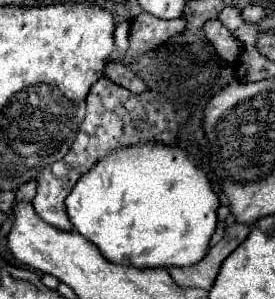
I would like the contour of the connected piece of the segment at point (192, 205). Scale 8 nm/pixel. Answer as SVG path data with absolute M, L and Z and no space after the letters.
M191 144L187 147L168 145L136 145L136 147L130 147L130 149L120 149L120 153L110 153L108 157L104 157L104 161L100 161L100 165L96 165L96 169L92 169L92 173L86 173L80 183L76 183L76 189L72 189L72 193L66 197L66 211L68 211L68 217L74 225L74 229L86 237L88 241L92 241L100 253L112 261L112 263L126 263L126 265L132 265L132 267L170 267L170 265L176 265L176 267L184 267L184 265L192 265L196 263L198 259L202 259L206 255L206 249L208 249L208 241L216 229L216 209L218 209L218 197L214 195L212 187L210 187L210 181L206 177L206 173L200 163L200 153L196 144Z

